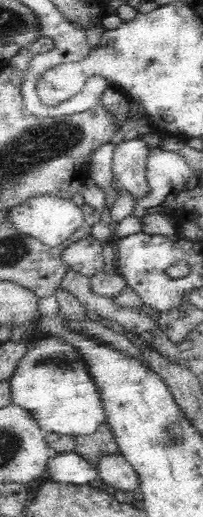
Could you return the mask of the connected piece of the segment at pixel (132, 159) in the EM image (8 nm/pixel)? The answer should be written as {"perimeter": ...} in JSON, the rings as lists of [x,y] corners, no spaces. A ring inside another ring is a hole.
{"perimeter":[[[142,137],[120,141],[113,151],[112,173],[116,180],[136,199],[144,199],[152,193],[146,179],[146,165],[150,145]]]}

